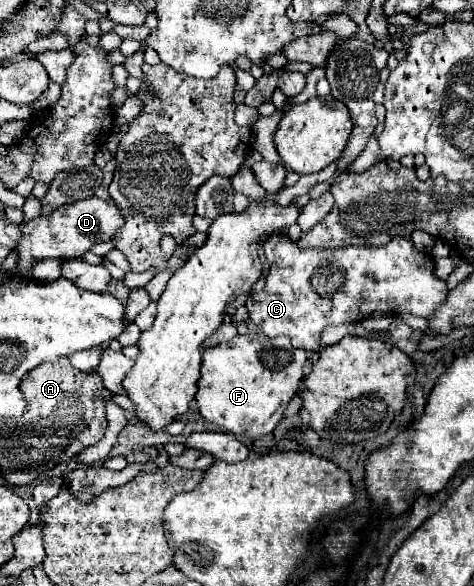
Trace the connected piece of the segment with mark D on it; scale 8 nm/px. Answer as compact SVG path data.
M89 197L83 201L61 205L49 217L39 215L31 221L21 223L23 237L17 245L17 269L31 271L35 263L49 257L55 257L61 261L83 257L93 245L111 241L115 229L119 229L121 225L123 225L123 217L111 199L103 201L97 197Z

